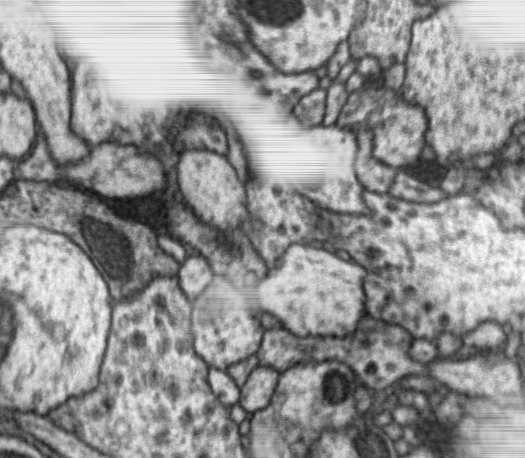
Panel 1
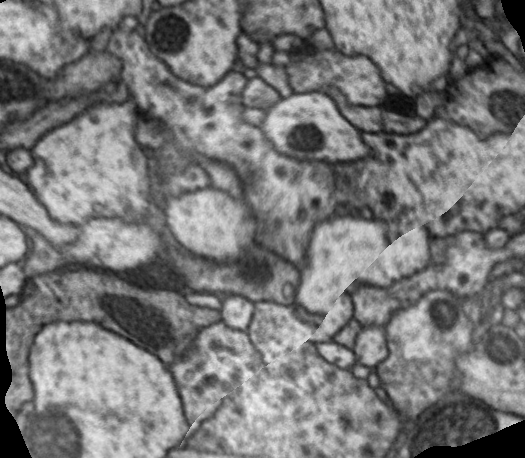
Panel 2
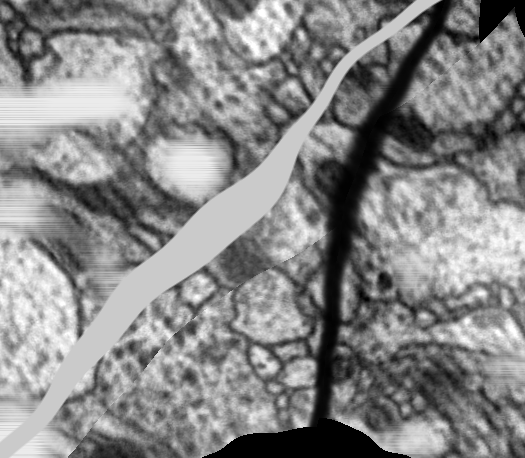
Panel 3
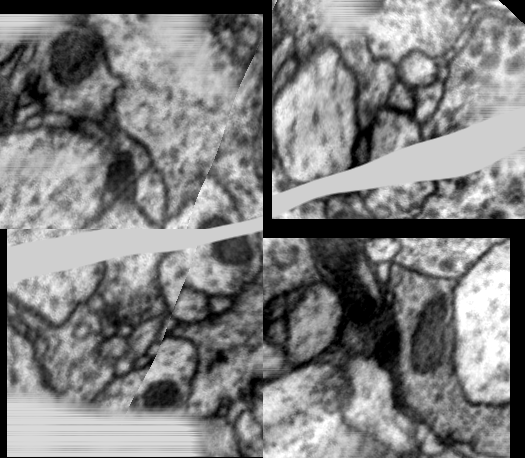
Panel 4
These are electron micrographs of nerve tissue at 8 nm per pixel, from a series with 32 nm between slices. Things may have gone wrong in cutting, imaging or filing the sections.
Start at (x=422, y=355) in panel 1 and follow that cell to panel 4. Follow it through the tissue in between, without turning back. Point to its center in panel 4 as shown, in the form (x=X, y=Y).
(x=247, y=35)

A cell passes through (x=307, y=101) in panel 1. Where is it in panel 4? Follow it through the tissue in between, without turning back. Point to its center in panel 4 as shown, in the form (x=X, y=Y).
(x=190, y=307)

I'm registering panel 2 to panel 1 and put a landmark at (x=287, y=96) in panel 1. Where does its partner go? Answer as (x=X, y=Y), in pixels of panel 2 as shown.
(x=229, y=100)

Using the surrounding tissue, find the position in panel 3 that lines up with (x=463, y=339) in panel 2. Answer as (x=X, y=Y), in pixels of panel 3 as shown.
(x=347, y=395)

